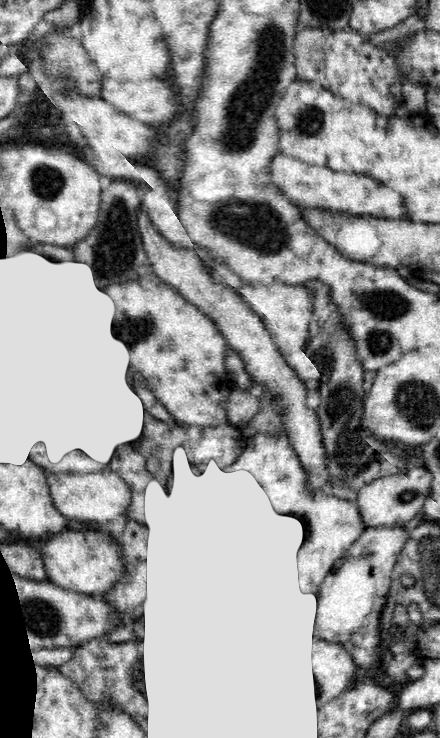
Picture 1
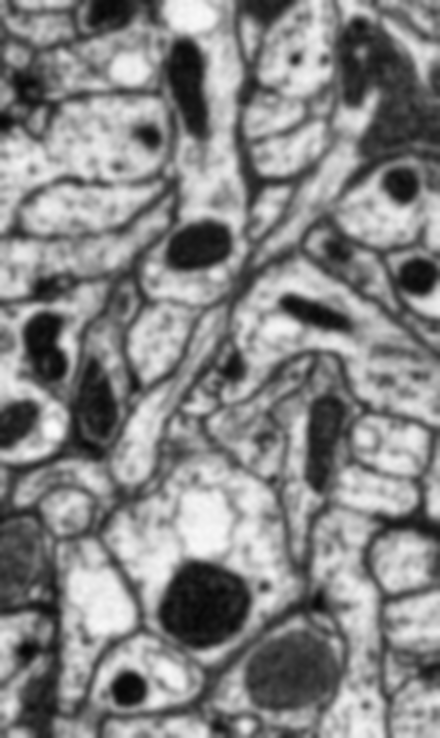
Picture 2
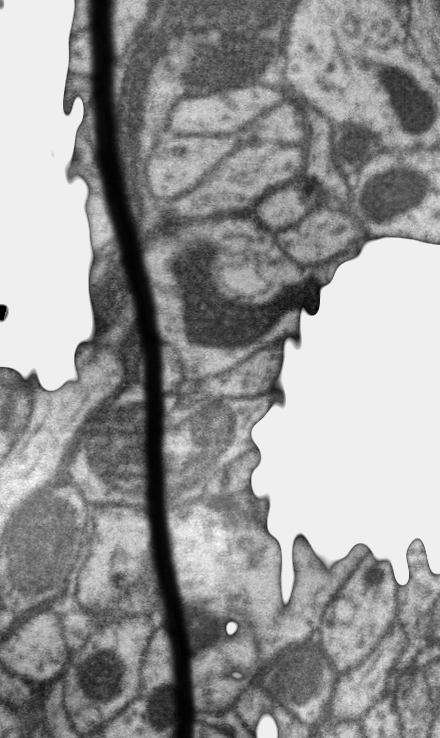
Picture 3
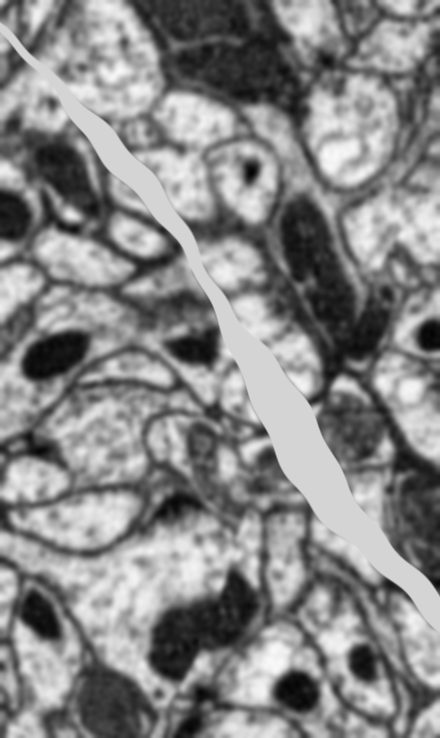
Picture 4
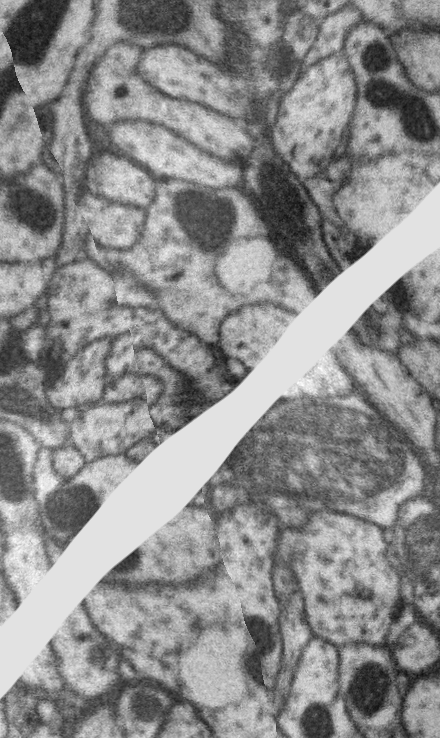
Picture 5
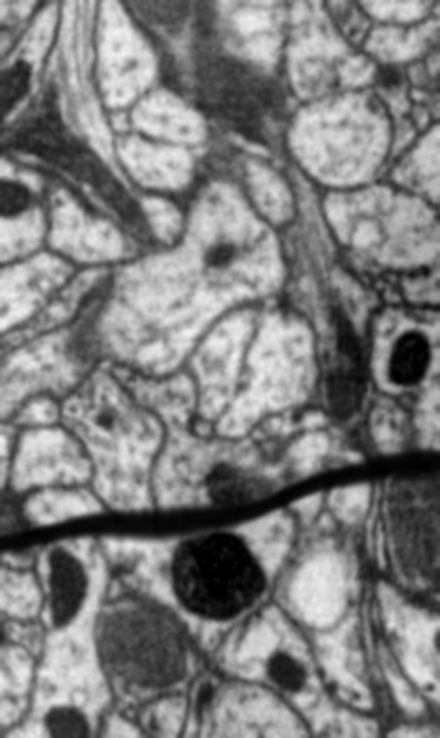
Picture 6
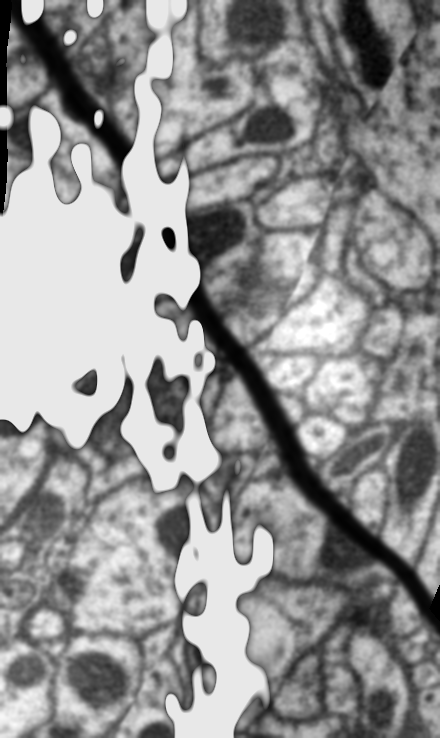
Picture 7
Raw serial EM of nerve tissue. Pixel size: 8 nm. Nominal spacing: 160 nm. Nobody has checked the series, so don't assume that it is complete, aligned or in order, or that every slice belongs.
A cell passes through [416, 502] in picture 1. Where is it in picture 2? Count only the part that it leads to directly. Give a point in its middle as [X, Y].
[67, 513]

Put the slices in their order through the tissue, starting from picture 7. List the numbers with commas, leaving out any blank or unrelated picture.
7, 5, 3, 4, 6, 2, 1

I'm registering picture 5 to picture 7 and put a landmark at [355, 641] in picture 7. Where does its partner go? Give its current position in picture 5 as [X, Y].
[121, 675]

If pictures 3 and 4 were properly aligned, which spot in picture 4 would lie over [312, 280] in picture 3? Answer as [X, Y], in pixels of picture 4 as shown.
[98, 308]

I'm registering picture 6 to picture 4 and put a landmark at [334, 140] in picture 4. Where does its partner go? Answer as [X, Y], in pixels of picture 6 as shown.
[331, 148]

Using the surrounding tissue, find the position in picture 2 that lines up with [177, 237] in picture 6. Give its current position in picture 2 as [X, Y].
[259, 228]

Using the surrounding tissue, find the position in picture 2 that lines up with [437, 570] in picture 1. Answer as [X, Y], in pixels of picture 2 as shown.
[6, 568]

